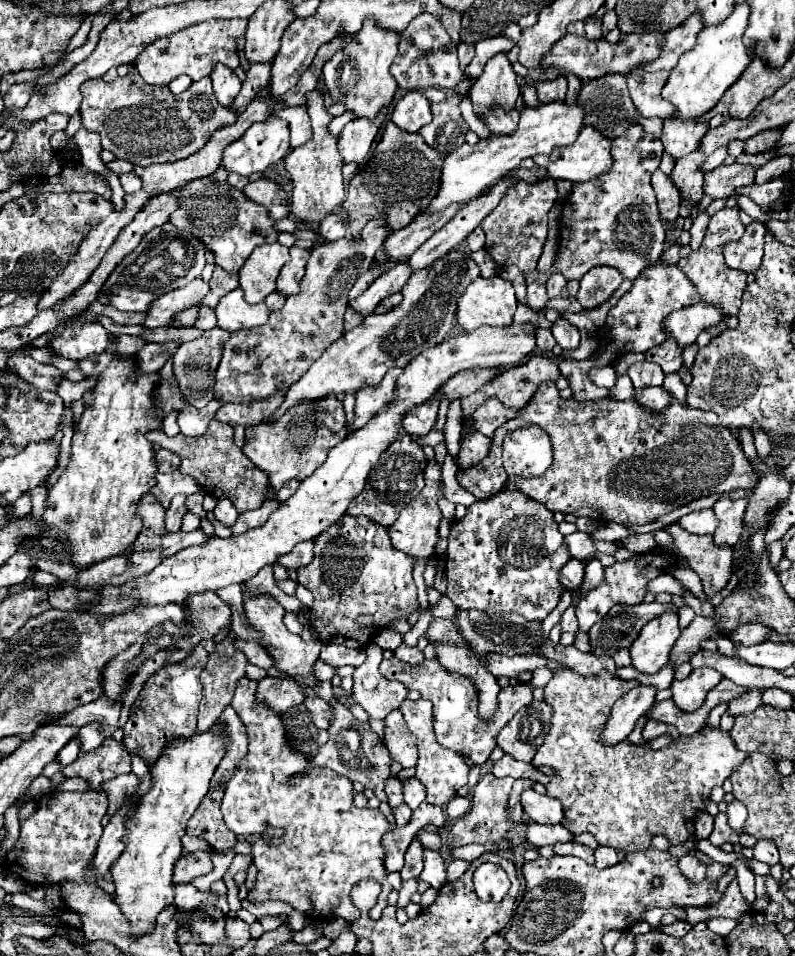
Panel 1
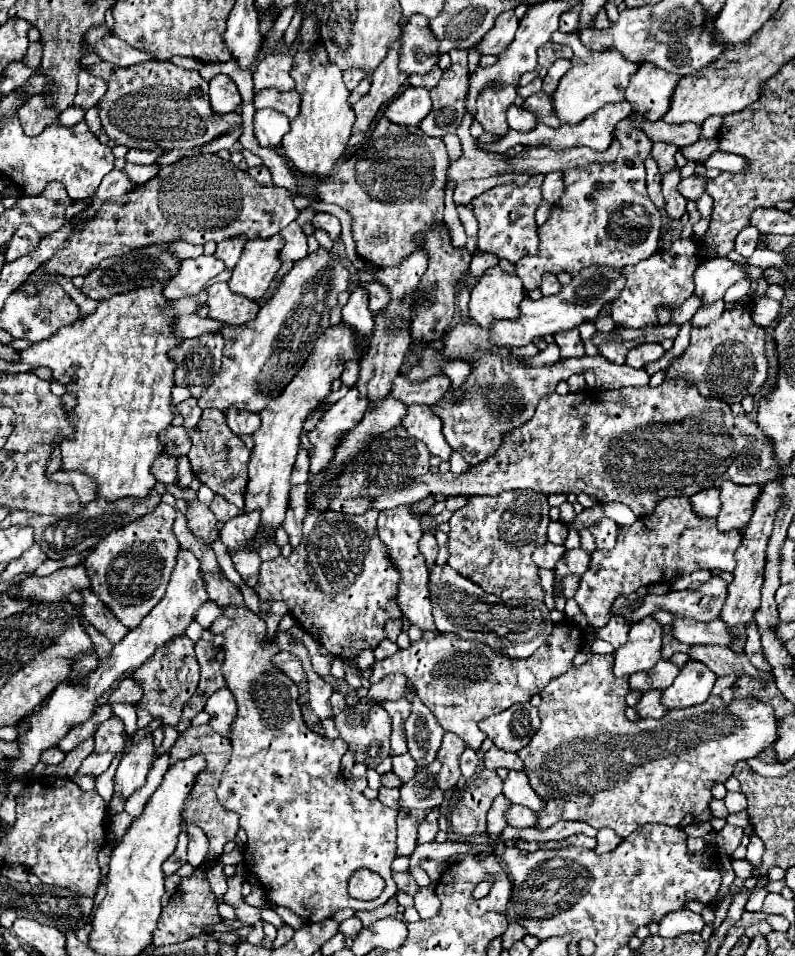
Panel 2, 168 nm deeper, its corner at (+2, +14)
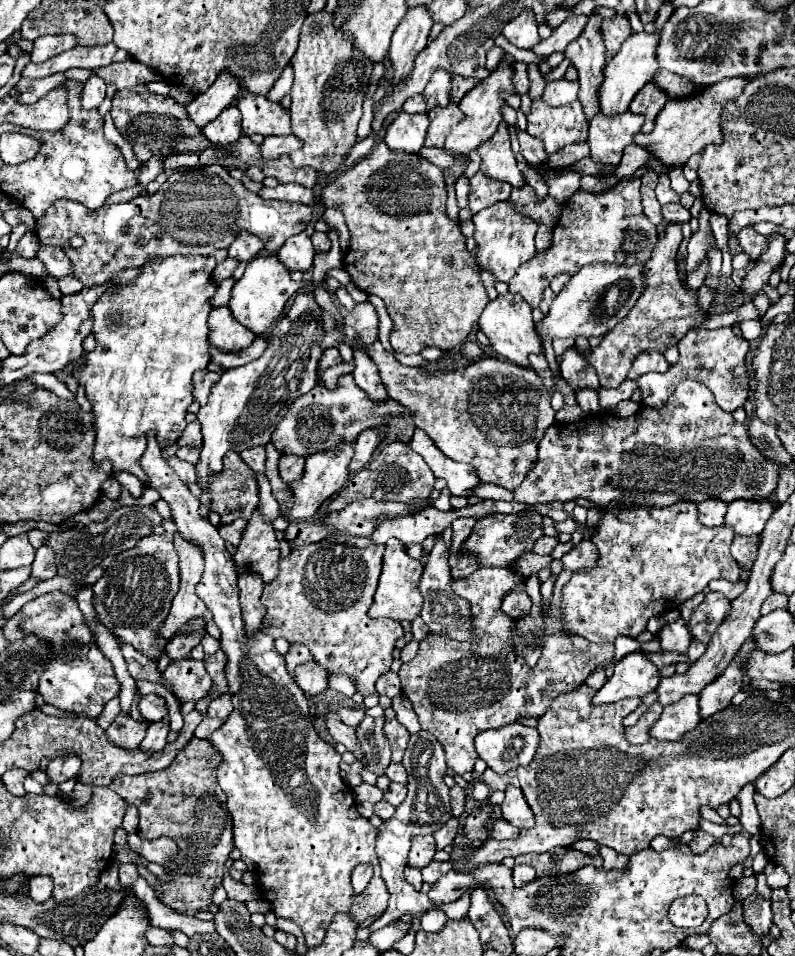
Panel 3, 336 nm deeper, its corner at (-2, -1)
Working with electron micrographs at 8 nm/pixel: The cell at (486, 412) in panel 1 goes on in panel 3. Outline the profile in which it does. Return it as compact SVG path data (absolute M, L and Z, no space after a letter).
M380 342L368 346L368 356L376 362L388 396L400 400L414 412L414 424L422 428L448 458L470 464L480 482L492 482L514 490L520 480L524 480L528 468L532 468L532 460L536 460L538 442L542 440L546 428L554 424L554 408L550 406L552 394L544 390L542 378L534 368L516 366L498 358L482 358L458 370L428 372L424 368L400 364Z

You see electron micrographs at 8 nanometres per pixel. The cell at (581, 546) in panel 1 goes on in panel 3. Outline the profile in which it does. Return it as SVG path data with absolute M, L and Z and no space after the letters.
M542 536L538 542L536 542L536 554L540 556L548 556L552 554L552 550L558 546L558 538L550 538L550 536Z

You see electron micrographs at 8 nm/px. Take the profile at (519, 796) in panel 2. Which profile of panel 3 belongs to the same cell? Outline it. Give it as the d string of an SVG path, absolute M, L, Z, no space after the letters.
M512 784L506 788L506 798L502 802L502 818L516 828L532 828L536 822L526 798L522 796L522 790Z

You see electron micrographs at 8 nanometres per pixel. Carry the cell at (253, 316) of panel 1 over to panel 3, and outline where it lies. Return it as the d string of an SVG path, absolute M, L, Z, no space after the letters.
M228 306L212 308L208 316L208 328L210 328L208 340L226 352L244 350L256 338L256 334L252 334L248 328L244 328L240 322L234 320Z

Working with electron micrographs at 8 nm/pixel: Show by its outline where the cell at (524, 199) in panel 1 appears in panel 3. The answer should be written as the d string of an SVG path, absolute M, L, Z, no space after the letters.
M510 200L496 202L490 208L480 210L478 214L472 216L472 222L476 226L474 238L478 242L478 248L474 250L476 258L480 260L482 270L492 272L496 276L496 280L508 282L514 276L518 266L530 262L536 256L534 234L538 230L538 224L530 216L520 214Z

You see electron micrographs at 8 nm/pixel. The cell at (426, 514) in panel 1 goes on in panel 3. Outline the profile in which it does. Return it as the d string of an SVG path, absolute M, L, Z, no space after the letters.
M392 538L386 542L386 552L384 552L384 562L382 562L382 574L380 574L380 584L374 596L374 604L370 608L370 616L372 618L380 618L380 616L388 616L392 620L408 620L412 622L416 616L420 616L422 610L422 596L420 596L420 572L422 572L422 564L420 560L414 560L408 556L406 546Z

